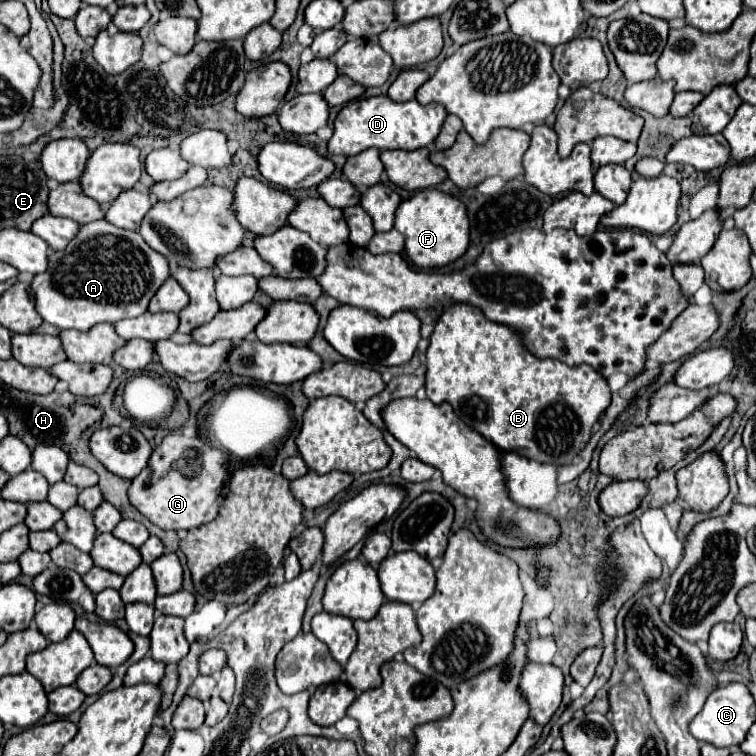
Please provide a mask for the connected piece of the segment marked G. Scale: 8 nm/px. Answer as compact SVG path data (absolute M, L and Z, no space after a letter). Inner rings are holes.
M167 434L153 450L147 468L131 480L129 502L155 526L163 530L191 530L211 522L217 516L215 498L225 484L227 456L209 446L203 438L185 438L181 434ZM183 472L195 472L185 476Z

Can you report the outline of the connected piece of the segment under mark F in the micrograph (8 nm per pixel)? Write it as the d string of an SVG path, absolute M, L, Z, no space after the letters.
M435 188L415 192L395 212L395 228L405 236L405 254L417 268L441 268L465 254L469 244L469 220L465 206Z

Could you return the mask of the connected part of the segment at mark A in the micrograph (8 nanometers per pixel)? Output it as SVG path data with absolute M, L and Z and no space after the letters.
M101 218L99 222L89 222L87 226L81 224L79 234L67 244L65 250L51 252L47 270L43 274L35 274L31 282L31 290L35 294L35 310L45 322L55 324L61 330L75 328L85 332L99 322L113 324L123 318L141 316L147 310L147 304L153 298L153 294L167 278L169 278L167 260L159 256L155 250L151 250L137 232L117 228L109 224L105 218Z

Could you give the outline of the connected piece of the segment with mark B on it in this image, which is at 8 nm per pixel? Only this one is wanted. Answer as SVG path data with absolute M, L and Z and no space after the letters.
M447 306L437 318L427 348L427 398L433 404L449 402L455 414L483 438L497 444L503 452L517 450L517 454L547 462L547 464L573 464L577 454L591 438L591 426L611 402L611 390L605 378L591 370L591 366L567 366L557 358L535 358L523 350L523 342L495 322L487 322L475 306Z

